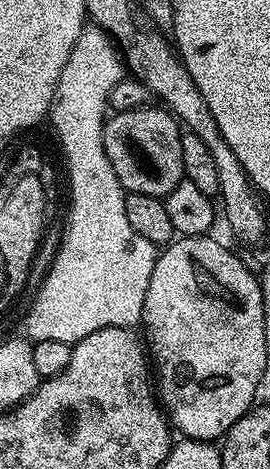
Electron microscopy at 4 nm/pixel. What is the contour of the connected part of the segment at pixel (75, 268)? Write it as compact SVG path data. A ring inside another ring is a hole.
M94 25L84 27L81 37L77 37L77 45L73 45L73 53L69 53L69 61L65 61L65 69L61 69L49 112L49 123L55 126L55 135L67 158L67 179L71 182L71 224L27 311L25 335L28 340L65 341L74 345L97 329L134 328L142 320L145 289L149 289L149 277L153 277L157 248L154 243L145 241L141 233L133 233L133 225L129 225L129 217L125 217L126 194L117 173L113 173L113 165L109 165L103 144L103 110L108 110L111 90L124 78L125 63L111 36Z

